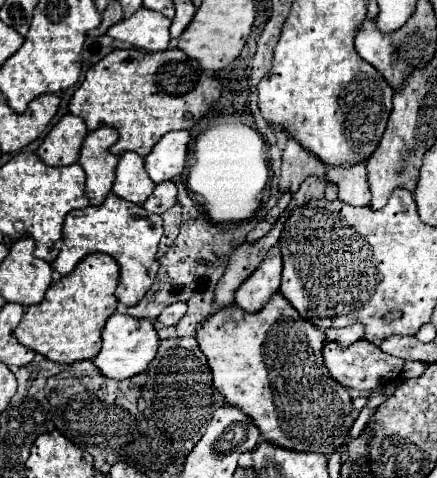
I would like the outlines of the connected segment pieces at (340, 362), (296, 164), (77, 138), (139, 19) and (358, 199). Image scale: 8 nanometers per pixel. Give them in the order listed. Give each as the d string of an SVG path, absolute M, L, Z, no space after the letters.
M358 340L356 344L342 348L336 342L326 342L324 344L324 362L330 370L330 374L346 388L352 390L360 390L360 392L370 392L376 388L382 388L386 382L392 382L396 378L400 378L402 374L402 366L404 360L384 354L378 346L368 344L368 340Z
M288 138L288 144L286 144L286 150L282 156L280 192L294 194L308 176L326 176L326 166L316 156L312 156L310 152L300 148L300 144L296 144L296 140Z
M66 114L44 138L44 142L38 148L38 156L48 166L70 166L78 162L80 148L84 142L84 136L88 136L88 128L84 120Z
M140 8L136 14L132 14L132 18L114 24L108 30L108 36L128 42L138 50L160 52L168 48L170 42L168 28L170 28L170 20L164 14L156 10Z
M366 164L352 168L328 168L328 182L336 184L338 200L350 206L370 206L370 186Z

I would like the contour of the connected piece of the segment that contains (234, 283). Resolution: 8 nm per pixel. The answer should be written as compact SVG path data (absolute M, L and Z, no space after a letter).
M284 212L280 216L280 220L272 226L272 230L256 244L244 242L242 246L236 248L236 252L230 256L228 268L226 268L224 276L220 278L220 284L214 294L214 302L218 308L226 308L226 306L234 304L236 288L240 288L240 284L244 284L244 280L260 266L260 260L264 260L264 254L268 254L268 250L278 244L286 218L288 218L288 212Z

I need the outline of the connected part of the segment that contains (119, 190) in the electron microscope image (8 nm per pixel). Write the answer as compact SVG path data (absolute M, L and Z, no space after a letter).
M126 152L120 156L116 168L116 182L112 186L112 192L116 196L134 204L144 204L146 198L152 194L154 186L156 184L150 180L144 168L144 158L140 154Z

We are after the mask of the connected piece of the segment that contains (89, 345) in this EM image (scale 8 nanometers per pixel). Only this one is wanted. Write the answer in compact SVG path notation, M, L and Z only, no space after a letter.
M108 254L86 256L74 268L72 274L62 276L62 280L58 280L48 288L40 304L26 308L14 332L18 342L58 364L92 360L102 346L100 338L102 328L118 306L118 300L114 296L118 278L120 278L118 264L112 256Z

